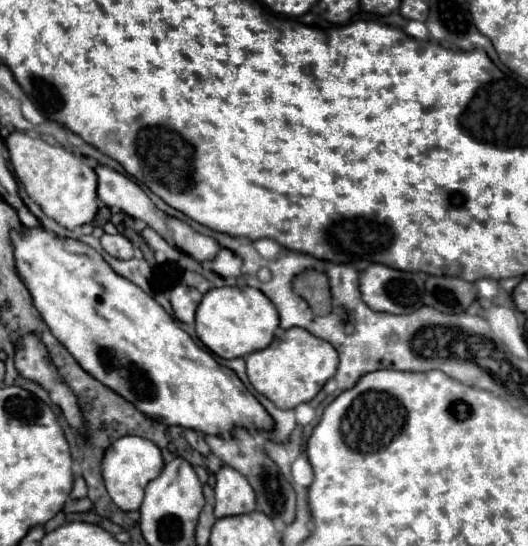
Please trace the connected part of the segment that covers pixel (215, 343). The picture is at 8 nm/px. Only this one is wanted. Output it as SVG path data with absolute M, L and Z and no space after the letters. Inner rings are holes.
M217 287L209 289L195 315L195 331L201 343L223 359L245 357L253 351L265 349L279 327L279 315L273 303L255 287Z

